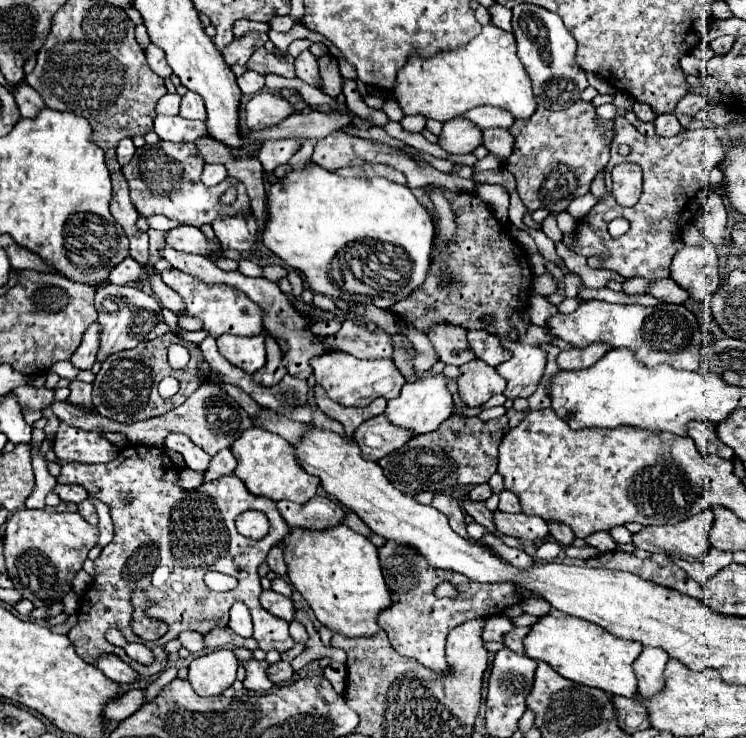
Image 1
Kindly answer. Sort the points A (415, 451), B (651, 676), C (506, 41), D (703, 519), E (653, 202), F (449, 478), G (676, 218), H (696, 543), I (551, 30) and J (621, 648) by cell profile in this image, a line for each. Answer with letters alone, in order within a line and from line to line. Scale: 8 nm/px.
A F
B
C
D H
E G
I
J

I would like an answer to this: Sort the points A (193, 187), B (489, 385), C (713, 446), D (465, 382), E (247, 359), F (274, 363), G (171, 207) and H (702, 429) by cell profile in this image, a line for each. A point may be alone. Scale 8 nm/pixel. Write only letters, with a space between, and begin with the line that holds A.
A G
B D
C H
E
F

